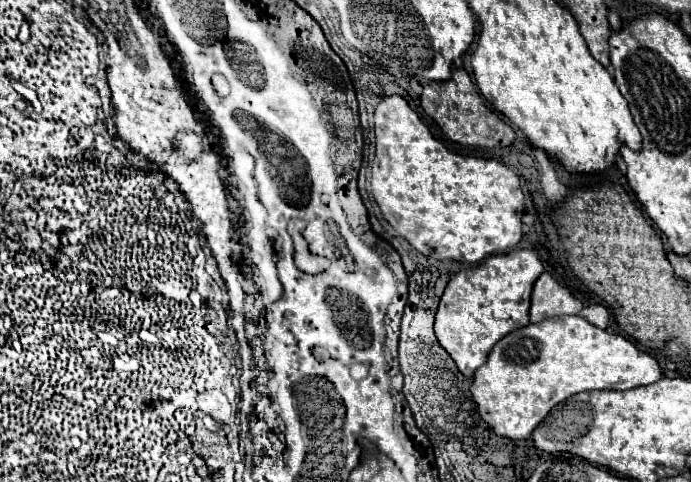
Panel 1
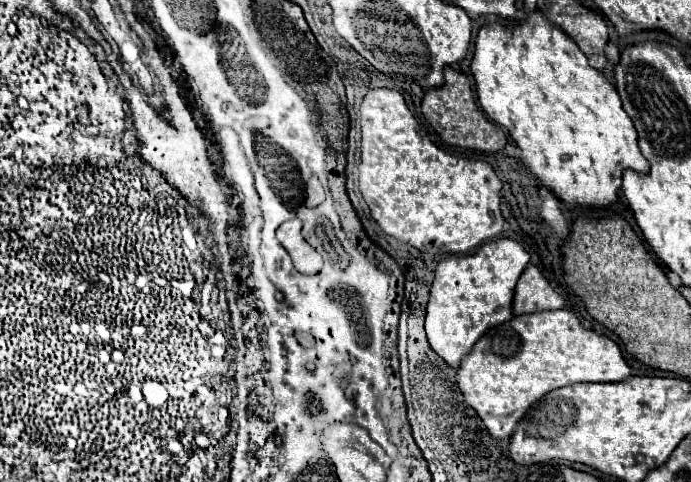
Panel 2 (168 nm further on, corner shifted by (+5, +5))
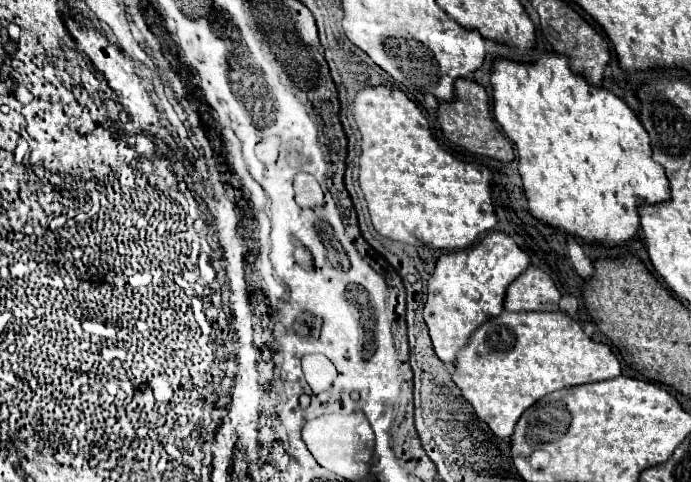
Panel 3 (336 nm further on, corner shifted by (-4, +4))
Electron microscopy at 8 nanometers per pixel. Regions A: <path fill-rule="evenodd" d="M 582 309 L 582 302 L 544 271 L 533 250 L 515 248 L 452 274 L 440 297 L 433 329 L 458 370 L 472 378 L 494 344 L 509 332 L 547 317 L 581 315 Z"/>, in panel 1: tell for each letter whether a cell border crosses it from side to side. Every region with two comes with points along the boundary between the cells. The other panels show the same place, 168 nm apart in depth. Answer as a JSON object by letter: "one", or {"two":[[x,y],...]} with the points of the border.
{"A":{"two":[[544,272],[533,282],[531,289],[528,311],[530,322]]}}

